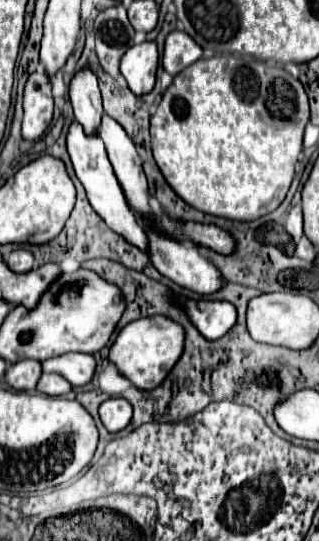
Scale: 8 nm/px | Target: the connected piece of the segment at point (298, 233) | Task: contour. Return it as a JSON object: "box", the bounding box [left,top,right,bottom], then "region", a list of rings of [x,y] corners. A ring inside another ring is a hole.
{"box":[285,206,303,242],"region":[[[295,206],[293,212],[289,214],[285,228],[287,228],[287,232],[293,236],[295,242],[303,236],[303,226],[301,226],[301,212],[299,212],[299,206]]]}

